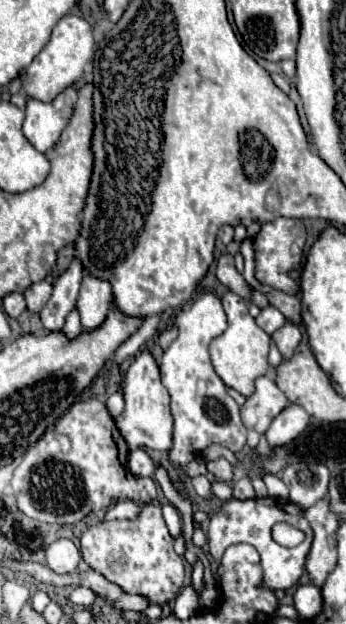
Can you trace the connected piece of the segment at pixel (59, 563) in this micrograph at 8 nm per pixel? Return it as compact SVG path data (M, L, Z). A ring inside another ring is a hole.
M59 538L47 548L47 566L57 574L67 574L77 570L79 562L81 562L81 552L69 538Z

